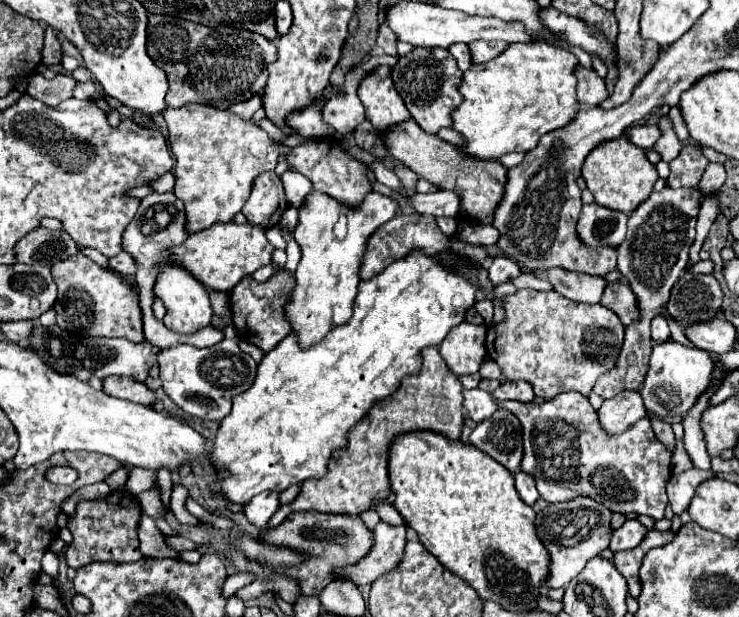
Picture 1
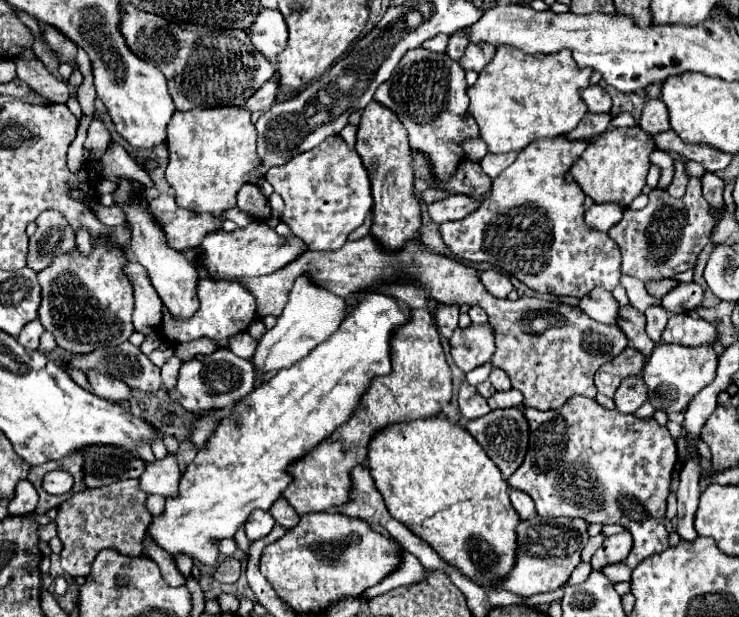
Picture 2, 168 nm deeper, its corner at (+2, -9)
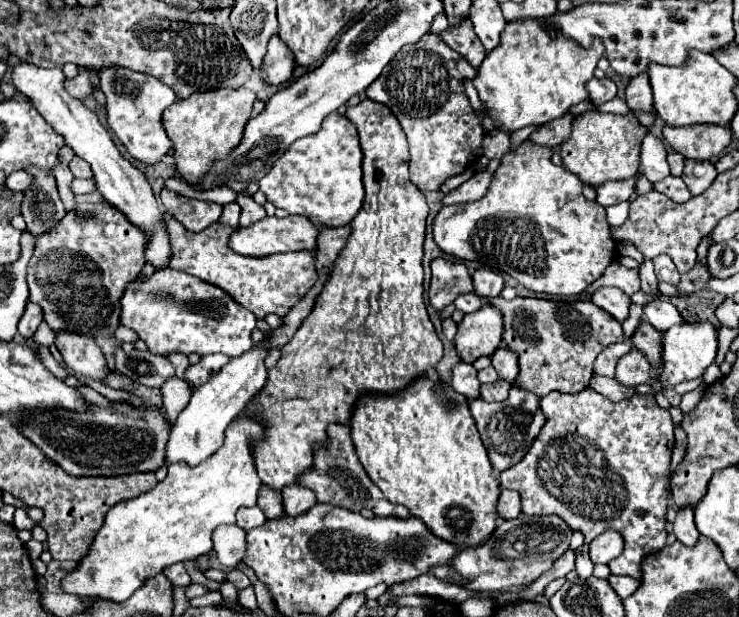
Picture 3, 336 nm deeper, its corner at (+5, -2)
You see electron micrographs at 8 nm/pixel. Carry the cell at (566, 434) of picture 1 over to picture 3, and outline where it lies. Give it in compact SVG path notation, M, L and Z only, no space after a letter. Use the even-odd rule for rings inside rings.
M591 387L573 395L553 391L541 399L541 409L547 417L545 427L521 463L501 473L501 487L513 489L521 495L521 511L525 515L557 515L567 521L569 529L581 531L585 543L607 529L621 533L625 547L623 553L609 563L609 569L613 575L627 575L641 581L643 559L661 551L667 539L667 479L675 445L671 413L659 407L653 395L635 393L631 399L613 403Z

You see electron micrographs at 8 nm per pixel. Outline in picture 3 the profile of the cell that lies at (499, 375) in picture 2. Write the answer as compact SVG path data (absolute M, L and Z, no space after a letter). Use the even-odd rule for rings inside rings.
M499 345L499 349L493 353L493 367L499 373L499 379L513 383L519 373L517 353L513 353L507 345Z

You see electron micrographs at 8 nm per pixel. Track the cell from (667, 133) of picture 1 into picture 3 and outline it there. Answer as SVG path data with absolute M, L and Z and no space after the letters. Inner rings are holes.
M651 133L641 143L641 171L651 183L657 183L669 175L667 153L665 153L663 141Z

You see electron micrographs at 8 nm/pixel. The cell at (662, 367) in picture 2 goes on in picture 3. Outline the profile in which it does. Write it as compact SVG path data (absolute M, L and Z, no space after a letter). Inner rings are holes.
M711 323L673 325L673 329L665 333L663 371L657 375L657 379L663 381L665 389L673 389L673 385L687 379L699 379L703 377L705 369L715 361L715 355L717 355L717 329Z

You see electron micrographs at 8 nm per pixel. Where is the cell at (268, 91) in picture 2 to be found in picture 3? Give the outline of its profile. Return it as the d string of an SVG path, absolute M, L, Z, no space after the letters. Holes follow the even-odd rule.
M275 33L269 39L269 45L267 45L265 63L261 67L261 81L265 85L281 85L281 83L285 83L291 77L293 69L295 69L293 53L281 41L279 33Z

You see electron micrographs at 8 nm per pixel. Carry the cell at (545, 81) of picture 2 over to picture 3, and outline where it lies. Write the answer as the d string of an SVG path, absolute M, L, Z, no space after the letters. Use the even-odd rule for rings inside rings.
M521 19L505 25L501 43L485 57L473 85L477 87L489 117L499 121L505 131L543 125L563 117L571 105L587 99L585 83L593 77L603 53L605 47L601 45L601 39L593 39L593 45L585 49L575 45L569 37L561 37L561 31L551 37L537 19Z

